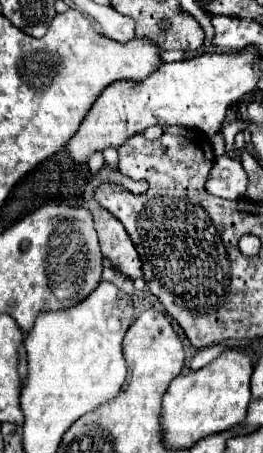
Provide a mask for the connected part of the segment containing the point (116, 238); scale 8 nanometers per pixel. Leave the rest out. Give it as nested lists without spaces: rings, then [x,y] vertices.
[[[104,165],[98,173],[94,173],[92,175],[92,179],[88,181],[88,185],[86,185],[86,189],[84,189],[84,207],[88,207],[90,211],[92,211],[92,217],[94,217],[94,227],[96,227],[96,231],[98,231],[98,239],[100,239],[100,249],[102,249],[102,255],[104,255],[104,259],[106,261],[110,261],[110,265],[112,267],[116,267],[118,271],[122,271],[126,277],[142,277],[142,269],[140,269],[140,257],[138,257],[138,253],[136,253],[136,249],[134,249],[134,245],[132,245],[132,241],[130,241],[130,237],[128,237],[128,233],[126,233],[126,229],[120,225],[120,221],[116,219],[116,217],[112,217],[106,209],[102,209],[96,201],[94,201],[94,189],[98,187],[98,183],[100,181],[116,181],[116,183],[120,183],[120,185],[124,185],[124,187],[130,187],[130,191],[132,193],[144,193],[146,189],[148,189],[148,183],[146,181],[134,181],[134,179],[130,179],[130,177],[126,177],[120,169],[112,169],[110,165]]]

